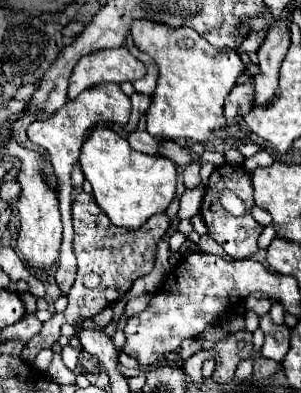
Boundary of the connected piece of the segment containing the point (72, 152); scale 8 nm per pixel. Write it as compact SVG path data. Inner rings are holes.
M105 83L105 85L97 85L87 89L85 93L79 95L79 99L69 99L59 111L53 113L53 117L47 117L43 121L33 121L27 129L27 137L37 143L39 147L45 147L55 171L55 177L59 181L59 209L63 215L63 245L61 245L61 255L59 255L59 265L57 265L57 273L55 273L55 281L61 289L63 295L69 293L69 287L73 285L75 279L75 271L77 271L77 261L73 255L73 225L71 225L71 171L73 165L79 159L79 149L87 137L87 131L91 127L95 127L97 123L117 123L123 125L129 121L131 115L131 101L129 97L121 91L121 87L117 83Z

